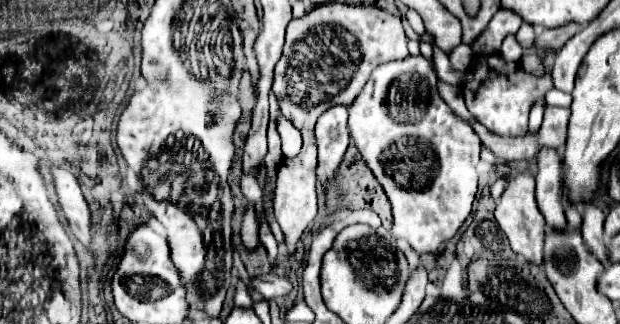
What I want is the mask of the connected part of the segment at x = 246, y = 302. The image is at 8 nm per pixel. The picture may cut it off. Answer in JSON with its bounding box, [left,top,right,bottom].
[234,278,252,306]

